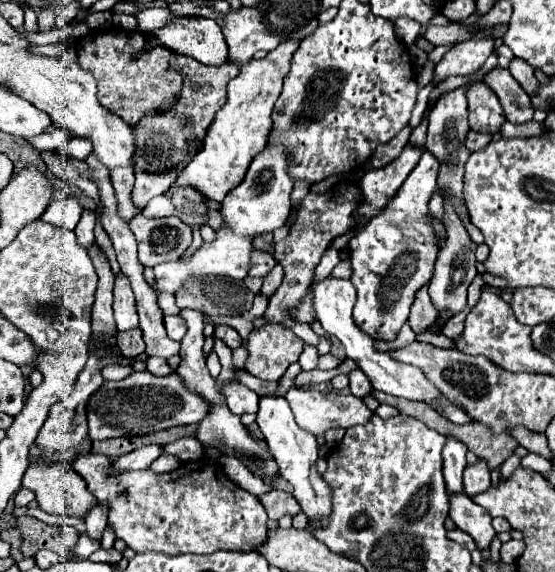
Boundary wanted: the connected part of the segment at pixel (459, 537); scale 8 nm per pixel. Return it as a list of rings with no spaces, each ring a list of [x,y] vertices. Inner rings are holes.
[[[453,529],[453,531],[447,531],[447,537],[449,539],[453,539],[455,543],[459,543],[459,545],[463,545],[463,547],[467,547],[469,551],[475,551],[477,549],[477,545],[475,545],[475,541],[465,533],[465,531],[459,531],[459,529]]]

